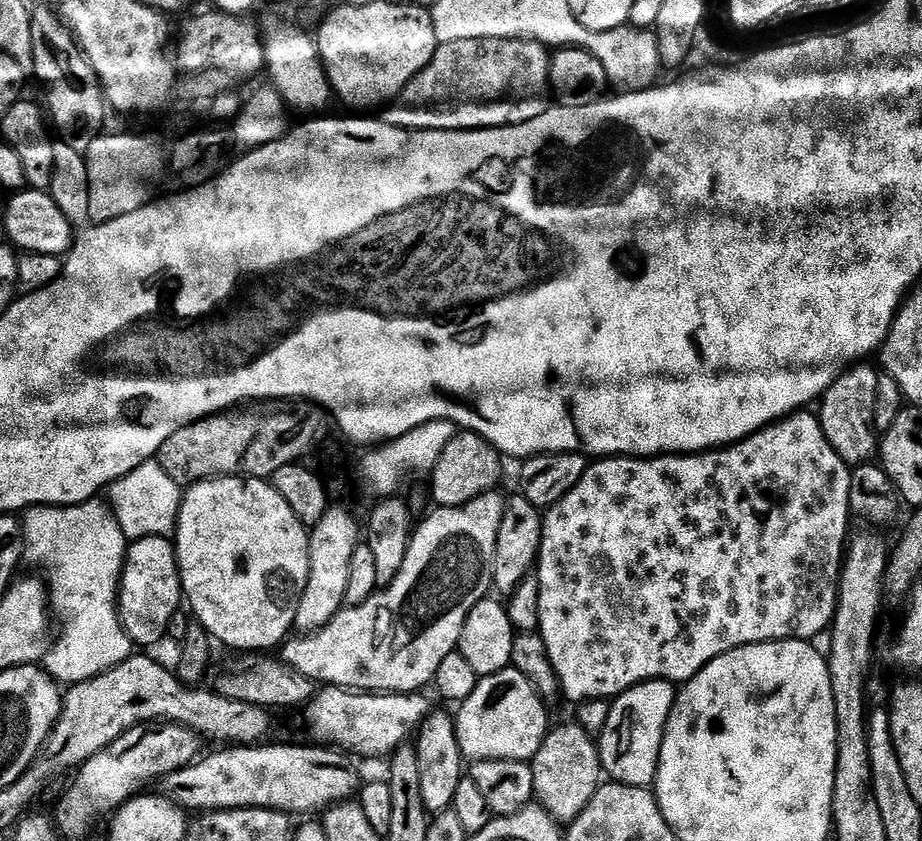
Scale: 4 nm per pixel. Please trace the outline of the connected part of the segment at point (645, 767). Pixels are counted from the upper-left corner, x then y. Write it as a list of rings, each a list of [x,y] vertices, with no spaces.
[[[648,680],[645,684],[635,684],[611,701],[610,718],[606,718],[606,726],[598,733],[598,747],[600,767],[612,775],[609,777],[615,783],[646,789],[655,785],[662,738],[676,693],[673,681]]]

